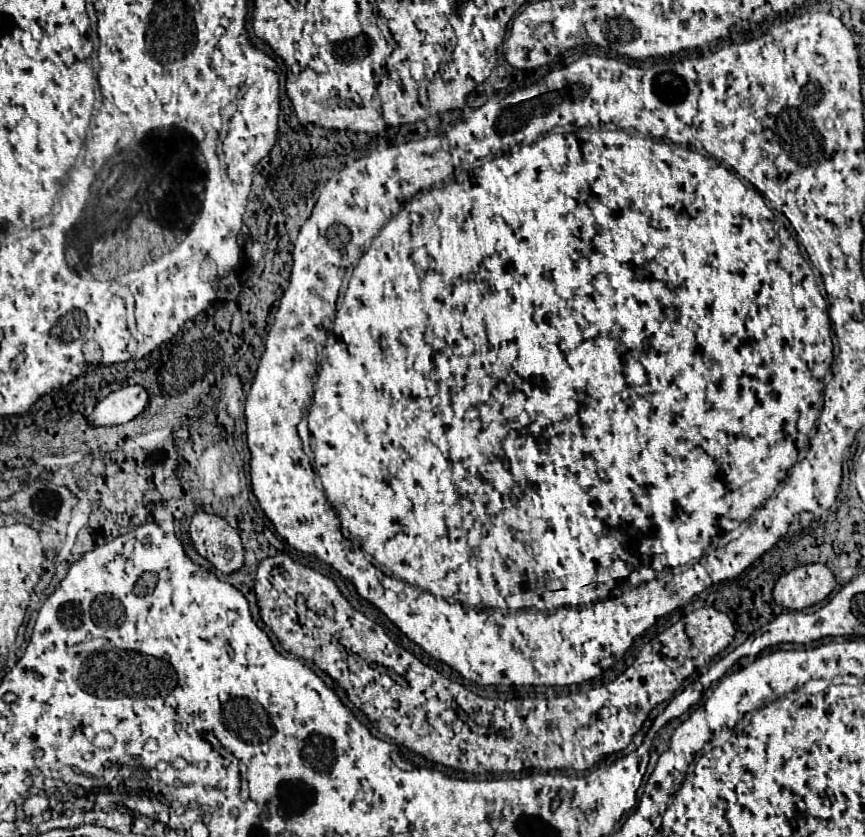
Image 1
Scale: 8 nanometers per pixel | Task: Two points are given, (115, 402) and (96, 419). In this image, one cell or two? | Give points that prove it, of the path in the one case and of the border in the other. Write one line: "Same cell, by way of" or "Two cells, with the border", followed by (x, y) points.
Same cell, by way of (110, 410)

